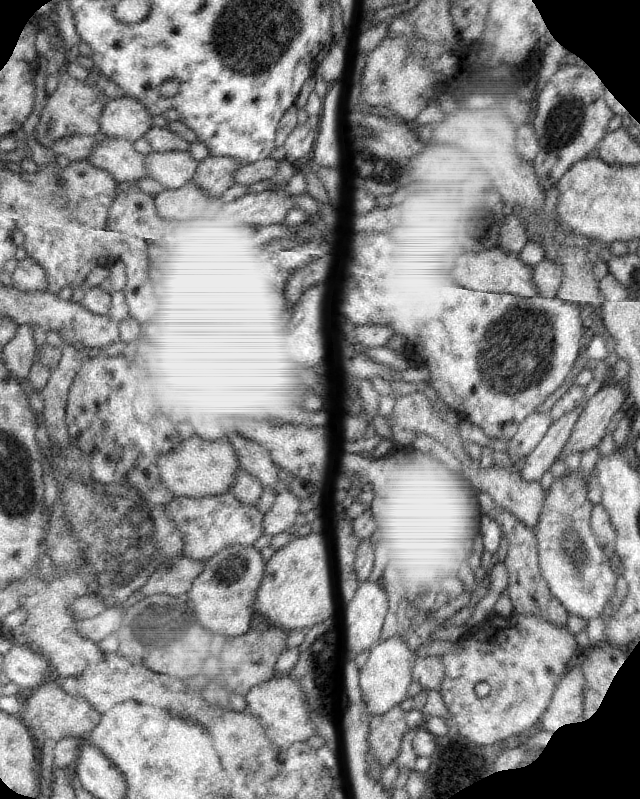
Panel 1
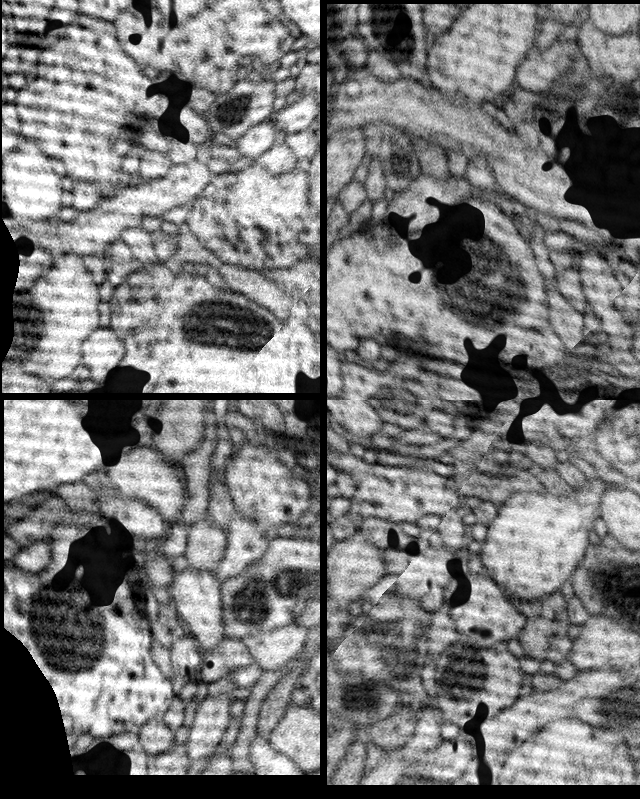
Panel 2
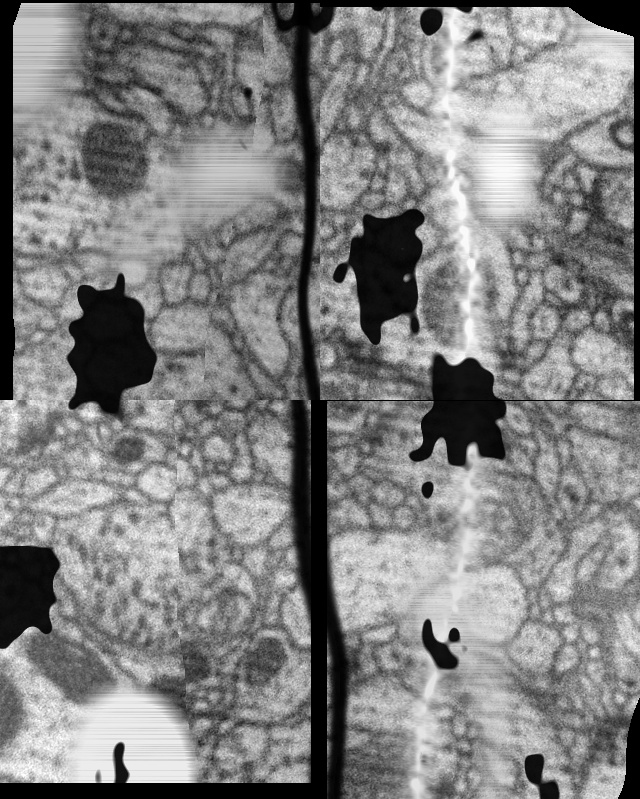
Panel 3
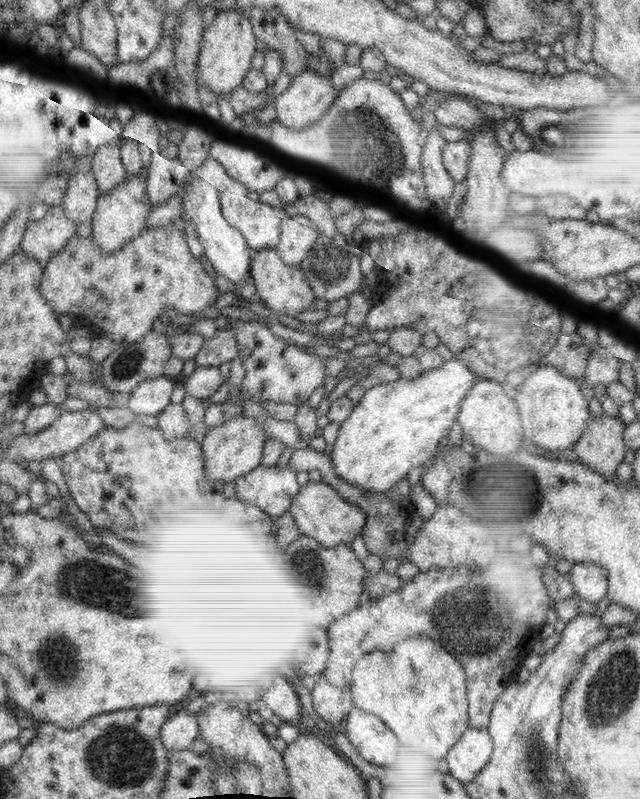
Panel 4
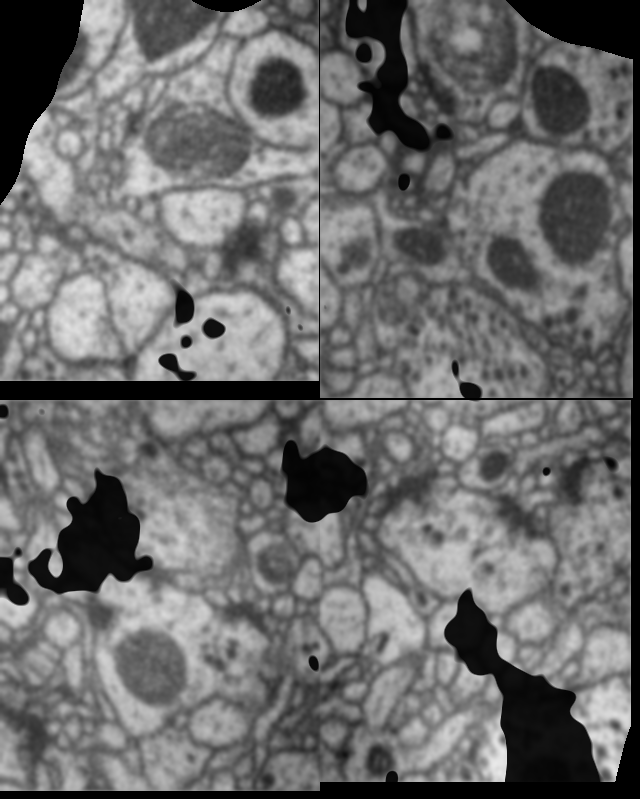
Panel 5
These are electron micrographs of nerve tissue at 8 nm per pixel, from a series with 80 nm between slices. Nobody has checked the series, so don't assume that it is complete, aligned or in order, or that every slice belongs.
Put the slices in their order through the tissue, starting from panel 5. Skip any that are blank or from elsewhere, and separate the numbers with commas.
5, 3, 4, 2, 1

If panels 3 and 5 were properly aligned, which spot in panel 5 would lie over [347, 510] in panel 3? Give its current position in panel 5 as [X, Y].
[255, 440]

